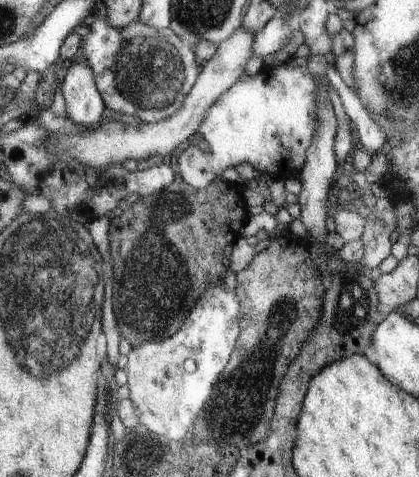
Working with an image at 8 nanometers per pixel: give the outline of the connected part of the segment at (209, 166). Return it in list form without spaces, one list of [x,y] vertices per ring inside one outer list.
[[[293,55],[279,66],[262,67],[255,75],[243,73],[211,103],[205,119],[195,127],[195,133],[203,137],[209,151],[201,151],[196,146],[188,146],[182,151],[177,158],[180,176],[185,183],[193,185],[193,189],[205,189],[227,167],[246,162],[261,175],[271,175],[282,180],[297,178],[317,128],[316,98],[317,91],[313,92],[313,77],[308,71],[306,58]]]

